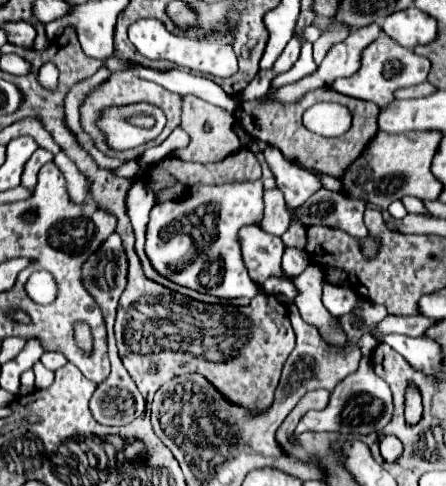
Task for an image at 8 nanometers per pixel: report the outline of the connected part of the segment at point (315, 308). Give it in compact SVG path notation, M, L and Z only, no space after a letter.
M308 266L304 274L298 274L298 278L292 278L292 284L296 288L294 304L298 306L302 318L308 324L314 324L328 342L342 346L346 342L344 332L338 328L336 318L324 308L320 296L322 296L322 284L324 284L324 270L320 266Z

